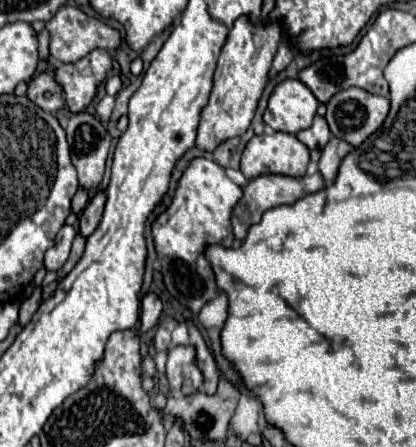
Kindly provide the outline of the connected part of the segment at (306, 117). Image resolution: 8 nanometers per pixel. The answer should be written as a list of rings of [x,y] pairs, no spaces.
[[[300,79],[280,81],[268,97],[264,123],[274,131],[298,133],[312,125],[318,99]]]

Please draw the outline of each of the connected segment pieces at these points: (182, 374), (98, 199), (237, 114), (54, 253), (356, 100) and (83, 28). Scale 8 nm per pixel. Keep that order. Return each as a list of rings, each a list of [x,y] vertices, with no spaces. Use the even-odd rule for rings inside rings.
[[[180,345],[168,351],[166,379],[170,389],[182,389],[188,381],[192,381],[194,389],[198,389],[200,371],[196,367],[196,351],[192,345],[186,345],[186,347]]]
[[[98,191],[98,193],[90,199],[88,207],[84,209],[84,213],[82,213],[82,217],[80,217],[80,233],[82,233],[84,237],[88,237],[88,235],[98,227],[98,223],[100,223],[100,219],[102,219],[104,203],[106,203],[106,193],[104,193],[104,191]]]
[[[240,17],[234,21],[234,27],[230,29],[228,41],[224,43],[224,49],[218,59],[210,101],[200,117],[196,147],[212,151],[222,141],[238,137],[250,127],[250,121],[258,107],[258,99],[268,83],[268,71],[282,39],[282,31],[284,25],[278,21],[252,23],[250,17]]]
[[[64,225],[60,229],[60,233],[56,235],[54,245],[46,251],[46,257],[44,257],[44,267],[48,271],[58,271],[66,263],[74,235],[76,235],[76,231],[70,225]]]
[[[344,89],[340,93],[336,93],[328,105],[326,105],[326,121],[328,121],[328,127],[332,131],[334,137],[340,137],[344,141],[348,141],[350,145],[358,147],[364,139],[368,139],[380,125],[382,121],[386,119],[388,115],[388,109],[390,109],[390,101],[382,95],[372,95],[364,89]]]
[[[64,5],[56,11],[56,15],[46,23],[46,29],[50,31],[50,55],[62,63],[74,63],[96,47],[106,49],[110,55],[114,55],[122,43],[118,29],[106,25],[104,21],[100,21],[96,17],[88,17],[78,7],[68,7],[68,5]]]

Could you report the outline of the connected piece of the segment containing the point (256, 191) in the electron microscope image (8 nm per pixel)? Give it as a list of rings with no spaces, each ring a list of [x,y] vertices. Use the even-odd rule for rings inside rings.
[[[268,173],[268,175],[260,175],[260,177],[254,177],[250,179],[244,187],[242,187],[242,197],[240,201],[236,203],[236,209],[232,209],[232,231],[236,235],[236,239],[244,239],[246,237],[246,231],[252,223],[258,223],[262,213],[266,209],[272,209],[272,207],[278,207],[278,205],[284,205],[284,203],[294,203],[296,199],[300,199],[302,195],[310,193],[310,191],[318,191],[324,187],[324,179],[320,177],[320,173],[314,173],[314,175],[304,175],[304,177],[288,177],[288,175],[274,175],[274,173]]]

